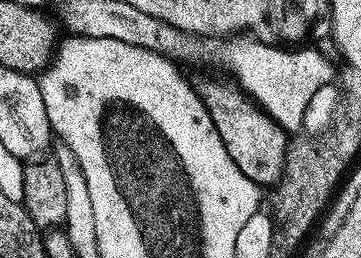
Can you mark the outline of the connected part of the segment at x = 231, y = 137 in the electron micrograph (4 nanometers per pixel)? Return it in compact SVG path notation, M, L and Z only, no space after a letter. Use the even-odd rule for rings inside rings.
M212 82L202 90L204 107L210 112L210 120L234 164L238 164L238 172L261 188L275 187L284 173L284 157L288 155L290 145L285 131L280 129L268 115L250 101L248 94L235 85L223 86L220 82Z

